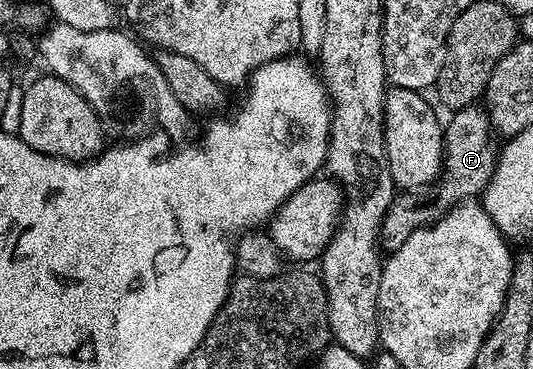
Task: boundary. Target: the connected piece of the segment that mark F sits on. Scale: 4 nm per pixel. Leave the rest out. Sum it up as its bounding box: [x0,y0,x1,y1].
[382,104,498,251]

